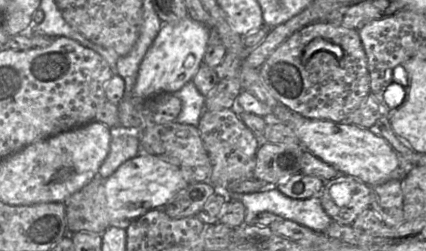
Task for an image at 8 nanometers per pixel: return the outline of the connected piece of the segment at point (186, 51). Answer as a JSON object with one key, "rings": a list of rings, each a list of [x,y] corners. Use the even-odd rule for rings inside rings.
{"rings":[[[190,17],[175,23],[164,23],[143,57],[133,89],[133,96],[143,102],[161,93],[175,93],[191,81],[203,63],[209,44],[209,28]]]}

